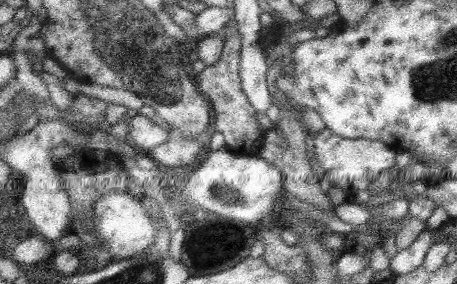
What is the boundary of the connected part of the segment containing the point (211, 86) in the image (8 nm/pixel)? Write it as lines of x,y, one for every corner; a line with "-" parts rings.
233,18
220,28
225,34
222,40
222,49
217,62
211,66
206,66
195,76
197,91
207,99
215,113
213,129
216,131
218,143
237,156
253,155
256,149
262,144
262,132
257,129
255,112
247,102
244,92
239,84
239,49
240,38

